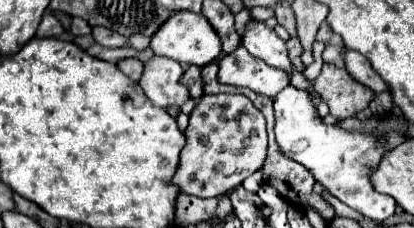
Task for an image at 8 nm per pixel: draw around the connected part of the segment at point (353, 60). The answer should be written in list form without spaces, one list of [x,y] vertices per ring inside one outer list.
[[[347,49],[347,51],[345,51],[345,65],[347,65],[347,71],[349,71],[349,75],[351,75],[353,79],[357,79],[359,83],[367,85],[367,87],[373,89],[375,93],[389,91],[387,83],[379,77],[379,73],[373,71],[371,63],[369,63],[363,55]]]

